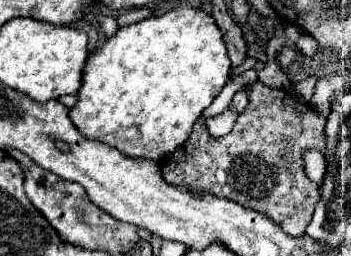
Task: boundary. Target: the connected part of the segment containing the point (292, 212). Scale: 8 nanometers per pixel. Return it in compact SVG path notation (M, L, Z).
M260 81L248 83L246 91L248 91L248 107L238 115L234 129L228 135L214 139L208 135L204 119L200 117L198 123L194 125L192 137L162 161L162 177L170 185L186 185L192 193L212 193L216 197L236 201L246 209L264 213L266 217L276 221L276 225L284 227L284 233L292 237L302 237L304 229L312 221L316 203L320 201L318 185L312 183L304 173L304 153L308 149L324 151L326 119L310 103L302 101L292 91L272 89Z

